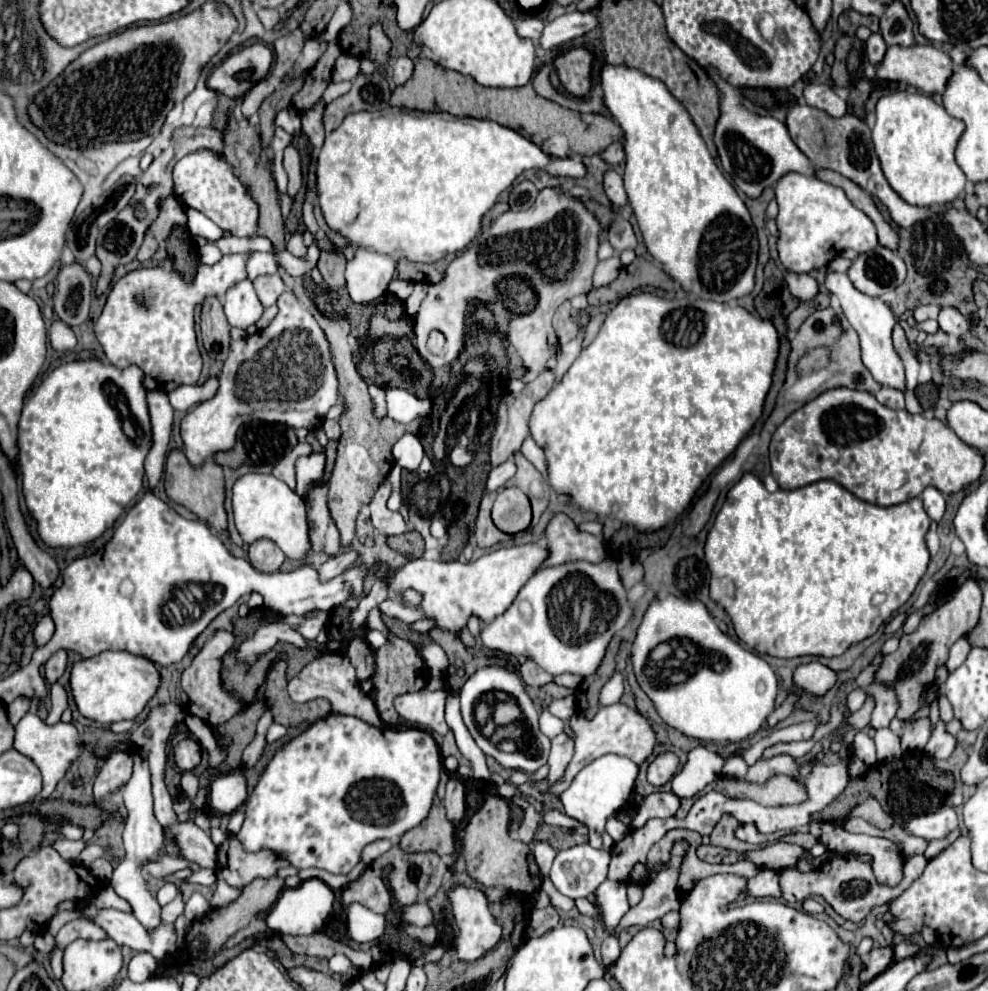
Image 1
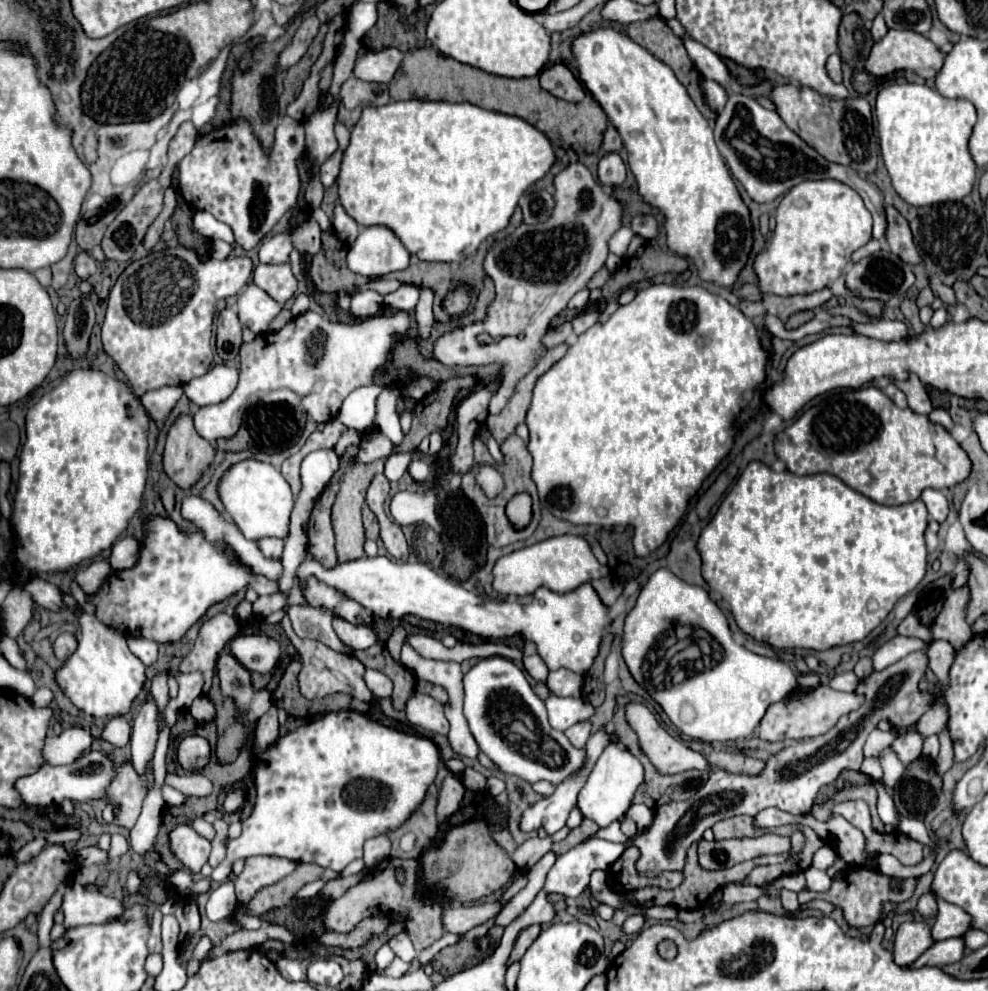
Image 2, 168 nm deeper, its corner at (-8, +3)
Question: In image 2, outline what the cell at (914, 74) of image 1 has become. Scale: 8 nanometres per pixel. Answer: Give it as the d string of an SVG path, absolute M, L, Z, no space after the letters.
M889 30L887 36L875 42L875 46L871 48L865 68L873 76L887 76L897 70L911 70L921 78L929 80L939 74L939 68L943 68L943 60L945 60L945 52L923 34L917 34L911 30Z

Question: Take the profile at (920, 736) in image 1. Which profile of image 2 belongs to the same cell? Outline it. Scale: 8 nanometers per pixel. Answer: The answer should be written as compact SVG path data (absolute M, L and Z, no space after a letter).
M907 732L905 736L899 736L891 746L897 752L897 756L901 758L901 762L907 766L911 760L921 756L923 750L923 734L919 732Z

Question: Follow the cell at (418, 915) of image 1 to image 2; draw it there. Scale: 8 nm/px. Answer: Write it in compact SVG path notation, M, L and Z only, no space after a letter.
M499 902L479 906L453 906L443 910L443 930L451 934L463 934L477 924L483 924L491 916L499 914Z

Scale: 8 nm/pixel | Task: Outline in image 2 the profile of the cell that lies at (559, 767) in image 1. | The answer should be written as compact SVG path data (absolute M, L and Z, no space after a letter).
M587 720L579 722L579 724L575 724L575 726L571 726L571 728L565 730L565 736L571 740L571 744L575 748L583 748L585 742L587 742L587 738L589 738L589 734L591 734L591 724Z

